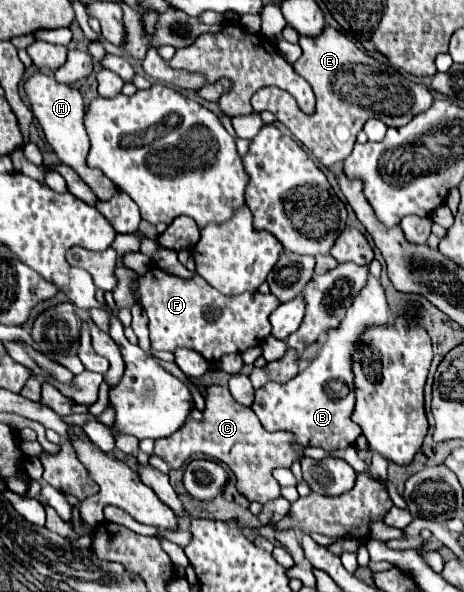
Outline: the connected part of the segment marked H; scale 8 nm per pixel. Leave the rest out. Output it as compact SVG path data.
M35 73L25 81L25 95L29 99L29 107L35 115L35 119L39 121L47 143L51 145L51 149L55 151L55 155L59 157L59 161L63 165L69 165L95 193L95 197L99 201L109 201L113 197L113 193L117 191L115 185L103 177L103 173L99 173L99 169L87 169L87 153L89 153L89 137L85 133L85 125L83 125L83 117L85 117L85 105L83 105L83 97L81 93L65 83L55 81L53 75L47 73Z

